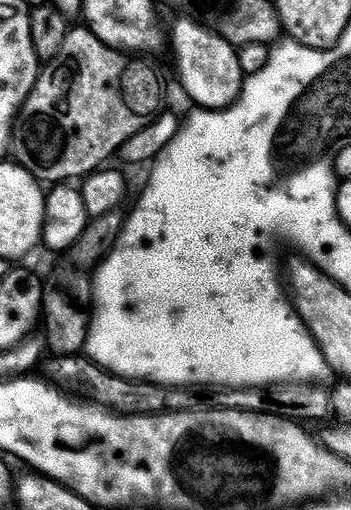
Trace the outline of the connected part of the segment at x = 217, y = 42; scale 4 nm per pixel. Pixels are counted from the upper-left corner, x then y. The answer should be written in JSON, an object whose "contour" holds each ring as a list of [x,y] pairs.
{"contour":[[[179,19],[173,31],[173,43],[181,59],[179,79],[189,98],[208,111],[225,111],[238,103],[243,94],[245,76],[241,69],[239,52],[220,35],[194,23],[191,19]]]}

